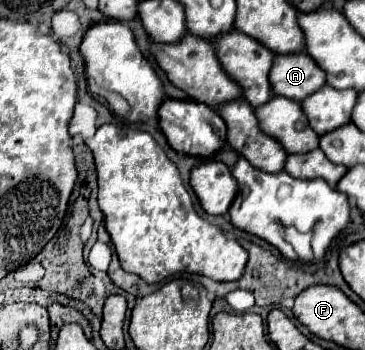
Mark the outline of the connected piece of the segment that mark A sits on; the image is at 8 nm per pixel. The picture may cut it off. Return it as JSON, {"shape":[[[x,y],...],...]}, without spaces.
{"shape":[[[285,54],[275,58],[275,70],[271,70],[271,86],[275,86],[275,94],[305,100],[325,86],[327,74],[317,66],[317,62],[309,54]]]}

